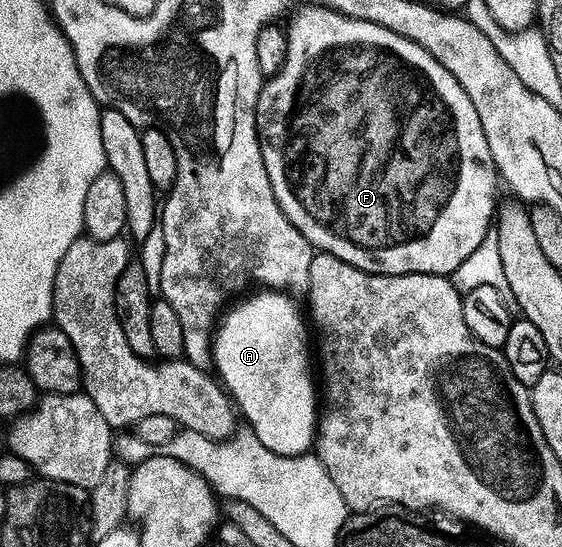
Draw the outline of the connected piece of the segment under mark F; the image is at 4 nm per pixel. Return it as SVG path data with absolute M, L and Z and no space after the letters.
M389 29L385 33L286 33L286 43L288 43L288 50L284 53L284 62L281 63L280 70L269 81L267 78L261 84L258 103L256 104L256 133L260 137L262 163L266 167L266 175L270 175L270 185L274 187L274 195L278 199L284 214L300 228L305 239L311 243L313 250L330 253L367 273L389 273L390 275L438 273L451 275L475 251L478 243L482 243L484 236L490 232L490 226L494 221L494 210L498 205L498 200L496 201L496 185L498 186L496 165L492 161L490 147L486 143L486 135L482 131L482 123L478 119L478 111L474 111L474 103L470 103L470 99L466 95L466 91L462 91L458 79L454 79L454 75L450 75L450 71L446 71L446 67L442 67L442 63L438 63L438 59L434 59L434 55L430 55L418 43L414 43Z

